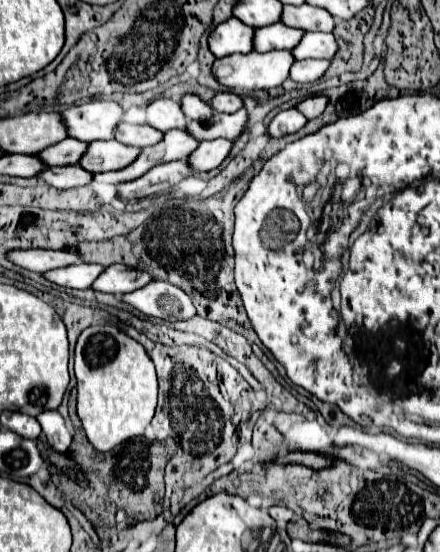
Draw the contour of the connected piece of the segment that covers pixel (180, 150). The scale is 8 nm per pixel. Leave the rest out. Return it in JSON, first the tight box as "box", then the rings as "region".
{"box":[93,130,199,184],"region":[[[169,130],[169,132],[165,132],[165,138],[161,142],[143,148],[141,154],[129,166],[125,166],[121,170],[113,170],[113,172],[93,174],[93,182],[119,184],[119,182],[135,180],[161,162],[187,158],[197,148],[197,144],[199,142],[193,136],[189,136],[185,130]]]}

